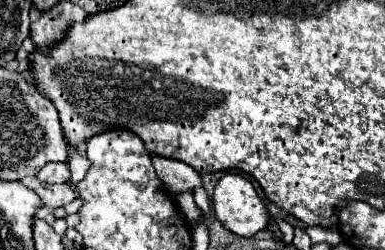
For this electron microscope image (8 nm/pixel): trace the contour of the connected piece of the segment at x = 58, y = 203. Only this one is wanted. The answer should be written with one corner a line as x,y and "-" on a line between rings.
31,176
23,178
21,184
27,186
27,188
31,188
33,192
37,192
39,198
43,200
43,206
37,210
35,216
37,218
43,218
47,224
51,224
55,220
53,214
55,214
57,208
65,206
67,202
71,202
75,198
75,192
71,190
69,184
53,184
53,186
47,186
47,184
39,182
37,178
31,178

